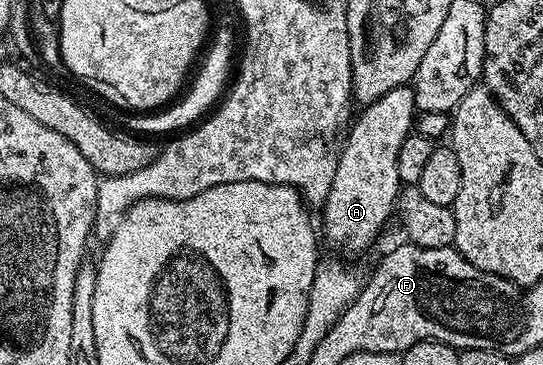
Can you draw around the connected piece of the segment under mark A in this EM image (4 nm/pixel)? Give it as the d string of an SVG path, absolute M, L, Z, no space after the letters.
M408 85L390 89L390 93L378 97L361 111L364 112L361 113L356 124L354 121L347 128L346 138L338 151L334 169L334 185L330 185L330 193L322 208L322 214L324 214L323 238L325 235L344 255L362 254L379 237L380 230L388 223L388 218L391 215L393 218L394 208L397 206L402 190L398 177L398 149L402 149L402 141L406 141L406 137L413 134L414 120L418 114L415 90Z

